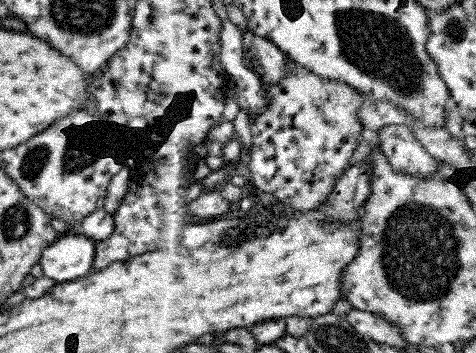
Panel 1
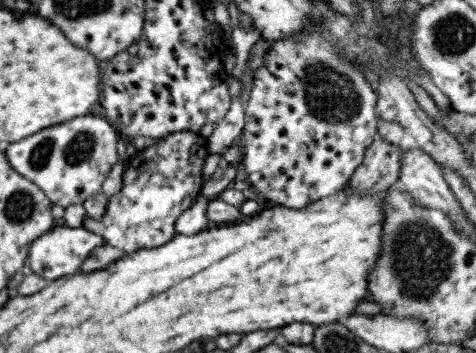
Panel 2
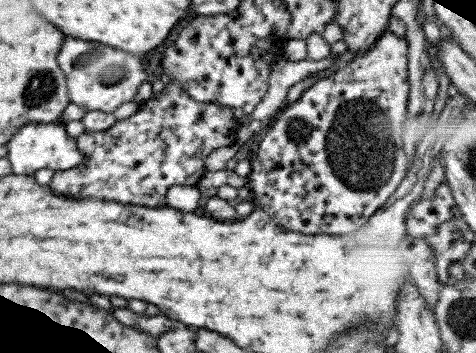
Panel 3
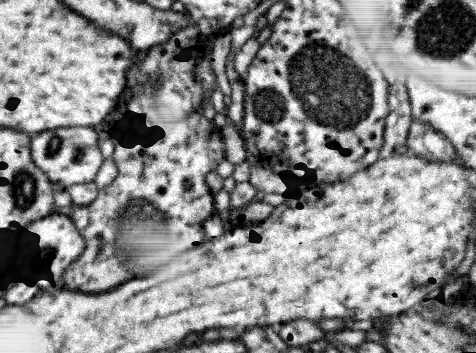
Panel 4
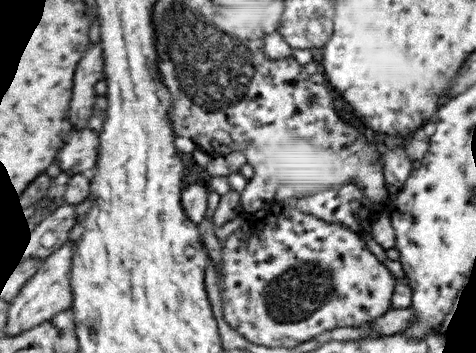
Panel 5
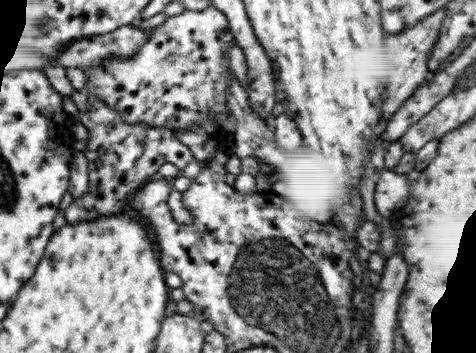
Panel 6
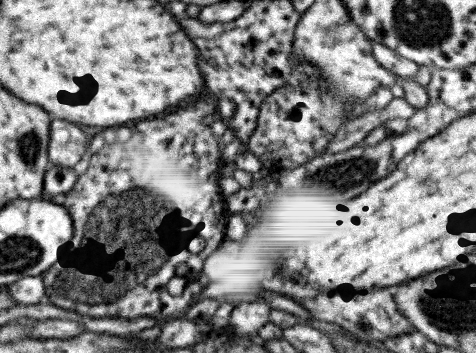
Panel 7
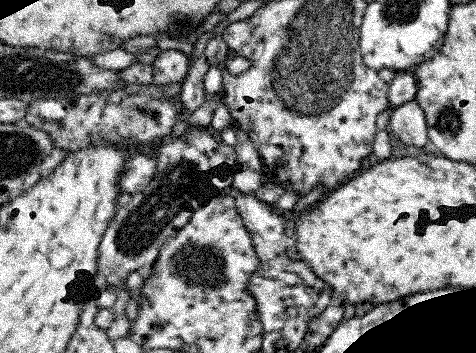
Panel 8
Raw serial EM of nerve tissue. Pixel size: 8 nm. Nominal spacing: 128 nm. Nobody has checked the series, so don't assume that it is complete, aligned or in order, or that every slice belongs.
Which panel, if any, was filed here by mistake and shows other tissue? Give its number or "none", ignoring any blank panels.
none

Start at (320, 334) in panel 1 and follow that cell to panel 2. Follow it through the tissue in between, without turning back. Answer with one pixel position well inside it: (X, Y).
(342, 352)

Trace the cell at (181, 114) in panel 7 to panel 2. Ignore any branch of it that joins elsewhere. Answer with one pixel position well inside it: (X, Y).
(160, 183)

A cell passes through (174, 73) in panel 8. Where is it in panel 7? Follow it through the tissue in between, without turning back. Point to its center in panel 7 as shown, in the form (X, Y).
(246, 320)

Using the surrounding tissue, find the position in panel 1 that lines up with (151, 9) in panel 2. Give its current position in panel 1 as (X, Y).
(152, 15)

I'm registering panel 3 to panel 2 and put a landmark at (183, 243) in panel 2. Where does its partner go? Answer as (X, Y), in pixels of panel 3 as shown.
(157, 207)

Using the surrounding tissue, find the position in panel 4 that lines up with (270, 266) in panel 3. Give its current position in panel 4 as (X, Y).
(310, 238)

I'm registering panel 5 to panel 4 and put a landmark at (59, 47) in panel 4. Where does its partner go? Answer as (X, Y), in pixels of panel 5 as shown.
(411, 39)

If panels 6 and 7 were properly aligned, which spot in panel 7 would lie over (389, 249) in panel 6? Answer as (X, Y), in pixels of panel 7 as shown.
(194, 338)

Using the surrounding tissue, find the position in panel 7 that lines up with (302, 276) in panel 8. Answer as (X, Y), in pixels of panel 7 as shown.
(227, 59)

